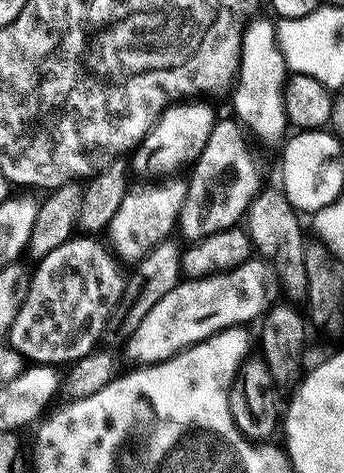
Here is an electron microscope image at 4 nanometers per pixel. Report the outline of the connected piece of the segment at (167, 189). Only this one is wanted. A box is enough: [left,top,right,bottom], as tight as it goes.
[107,178,187,266]

